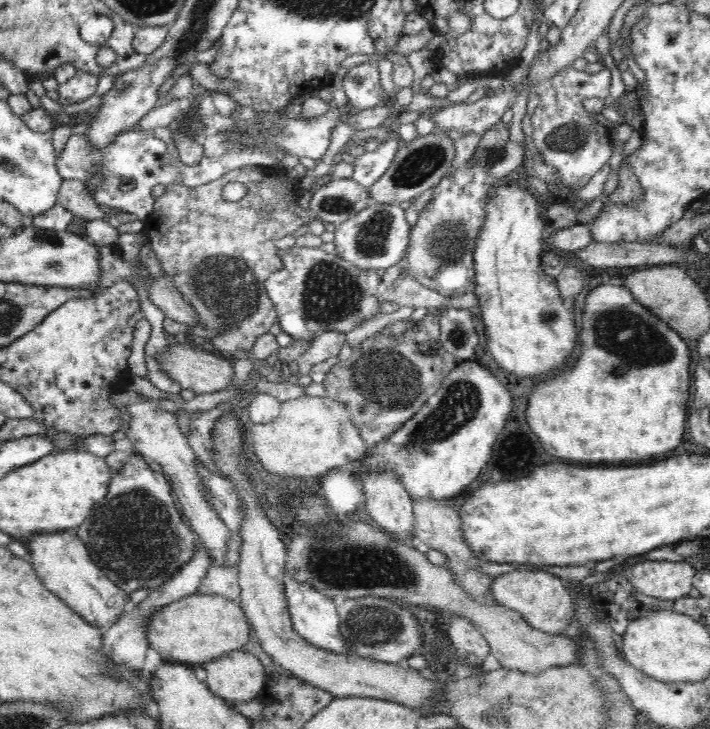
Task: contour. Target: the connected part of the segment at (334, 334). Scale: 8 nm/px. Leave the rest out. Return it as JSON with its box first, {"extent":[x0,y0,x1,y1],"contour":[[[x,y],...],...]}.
{"extent":[287,331,346,384],"contour":[[[338,331],[323,332],[316,340],[312,341],[312,346],[297,359],[298,375],[288,373],[287,380],[290,384],[300,384],[300,376],[308,374],[310,368],[315,364],[318,365],[329,358],[338,356],[344,344],[346,344],[346,333]]]}

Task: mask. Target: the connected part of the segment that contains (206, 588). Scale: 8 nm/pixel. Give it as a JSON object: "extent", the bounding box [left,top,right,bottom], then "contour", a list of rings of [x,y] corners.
{"extent":[198,564,241,600],"contour":[[[214,564],[198,586],[198,592],[208,595],[222,595],[233,600],[241,596],[239,587],[238,566],[223,567]]]}

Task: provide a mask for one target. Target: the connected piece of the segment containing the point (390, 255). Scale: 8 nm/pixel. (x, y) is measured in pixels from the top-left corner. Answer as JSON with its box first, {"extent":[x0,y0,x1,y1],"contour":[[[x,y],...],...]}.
{"extent":[333,199,411,270],"contour":[[[371,199],[364,210],[337,226],[333,243],[340,257],[362,270],[387,269],[402,261],[410,242],[411,230],[401,205],[378,203]]]}

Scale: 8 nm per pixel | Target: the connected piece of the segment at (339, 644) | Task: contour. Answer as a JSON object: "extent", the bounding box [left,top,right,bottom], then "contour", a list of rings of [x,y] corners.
{"extent":[284,574,353,654],"contour":[[[286,574],[284,588],[287,602],[287,609],[291,614],[293,629],[310,644],[329,650],[336,654],[353,654],[350,647],[346,645],[342,633],[340,633],[340,617],[337,606],[333,599],[314,590],[313,585],[306,582],[296,582],[291,576]]]}

